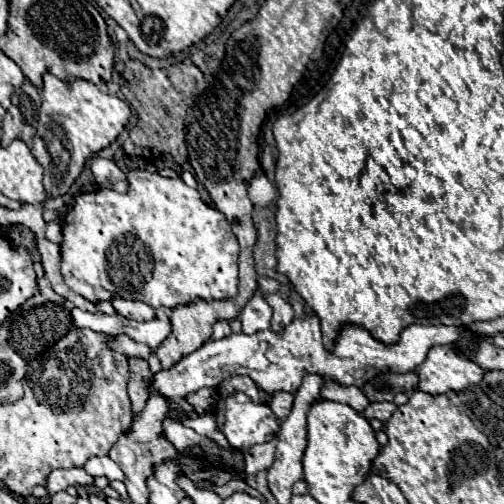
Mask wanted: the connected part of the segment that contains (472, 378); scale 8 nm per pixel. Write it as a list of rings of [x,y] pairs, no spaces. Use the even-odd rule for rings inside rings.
[[[468,343],[432,347],[426,361],[416,369],[416,389],[430,395],[440,395],[446,391],[464,391],[478,385],[484,377],[484,371],[472,359],[458,357],[456,349],[464,347],[468,347]]]

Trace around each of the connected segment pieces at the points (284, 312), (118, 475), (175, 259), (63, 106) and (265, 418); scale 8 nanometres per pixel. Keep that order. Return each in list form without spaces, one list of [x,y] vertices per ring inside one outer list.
[[[268,295],[266,301],[274,309],[272,323],[270,323],[270,329],[272,331],[280,331],[280,329],[284,329],[284,325],[290,325],[292,323],[294,309],[292,309],[292,305],[282,295]]]
[[[109,456],[92,457],[85,463],[83,468],[93,477],[105,476],[109,480],[122,482],[125,480],[122,470]]]
[[[134,169],[130,171],[130,189],[124,195],[112,189],[81,193],[64,219],[62,233],[64,241],[60,243],[60,251],[64,281],[74,293],[92,303],[122,297],[144,301],[152,307],[174,309],[198,299],[232,299],[238,293],[240,247],[230,223],[218,209],[208,207],[196,189],[188,187],[180,179],[168,179],[158,173]]]
[[[46,73],[44,75],[44,89],[42,89],[42,107],[40,107],[40,115],[38,115],[38,131],[32,141],[32,153],[34,153],[36,161],[44,167],[46,199],[66,195],[70,191],[70,187],[76,183],[76,179],[80,177],[80,173],[84,171],[86,161],[96,151],[102,151],[104,147],[108,147],[124,131],[128,119],[130,119],[130,107],[122,99],[98,91],[98,87],[94,83],[78,79],[70,85],[66,85],[64,81]]]
[[[244,393],[226,399],[224,437],[232,447],[250,447],[264,443],[278,431],[278,417],[268,405],[258,405]]]

